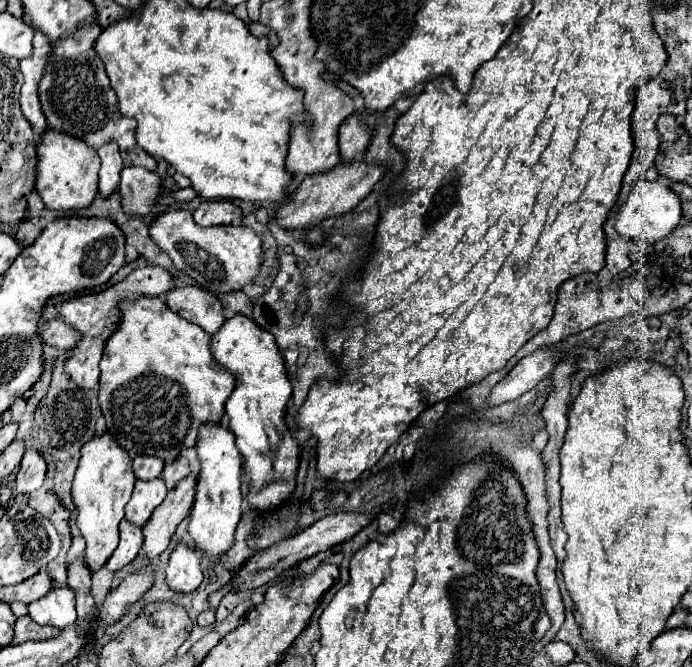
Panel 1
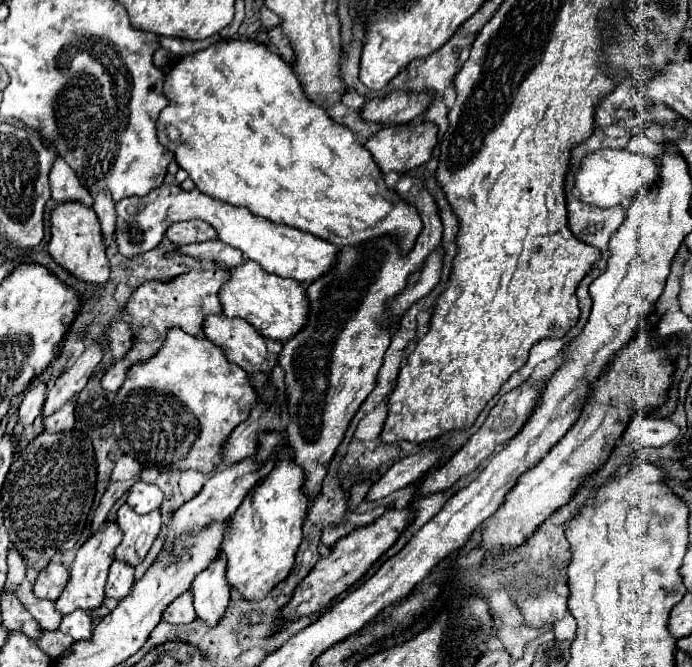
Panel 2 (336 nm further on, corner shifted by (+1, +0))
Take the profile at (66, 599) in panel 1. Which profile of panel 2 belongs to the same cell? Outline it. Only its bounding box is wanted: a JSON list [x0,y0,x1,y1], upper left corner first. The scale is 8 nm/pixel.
[60,610,92,640]

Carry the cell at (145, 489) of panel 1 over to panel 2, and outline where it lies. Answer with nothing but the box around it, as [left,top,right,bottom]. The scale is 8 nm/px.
[116,504,160,566]

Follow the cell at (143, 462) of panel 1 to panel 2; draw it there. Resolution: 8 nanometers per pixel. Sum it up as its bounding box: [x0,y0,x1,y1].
[126,480,162,514]

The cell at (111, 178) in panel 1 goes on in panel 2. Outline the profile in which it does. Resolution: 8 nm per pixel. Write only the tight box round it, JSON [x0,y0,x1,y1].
[92,192,116,238]

